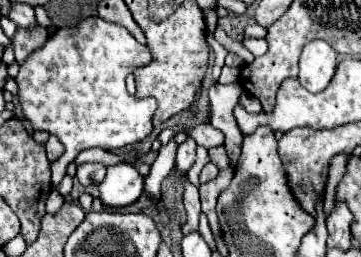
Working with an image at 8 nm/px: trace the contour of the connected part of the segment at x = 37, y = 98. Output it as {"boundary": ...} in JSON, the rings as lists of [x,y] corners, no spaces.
{"boundary":[[[91,17],[81,21],[75,27],[63,27],[53,31],[49,41],[31,53],[27,61],[21,65],[19,75],[17,75],[17,85],[19,85],[19,99],[23,105],[25,117],[31,121],[33,129],[49,131],[51,135],[57,135],[65,147],[63,157],[51,163],[51,173],[53,173],[53,185],[59,185],[61,179],[65,177],[67,165],[73,163],[73,159],[89,147],[99,147],[99,149],[119,149],[125,145],[133,145],[143,141],[151,129],[153,129],[153,115],[157,109],[157,103],[153,97],[147,99],[137,99],[135,95],[127,93],[125,87],[125,77],[143,65],[151,63],[151,51],[149,47],[141,45],[127,29],[123,29],[117,23],[103,21],[101,17]]]}

